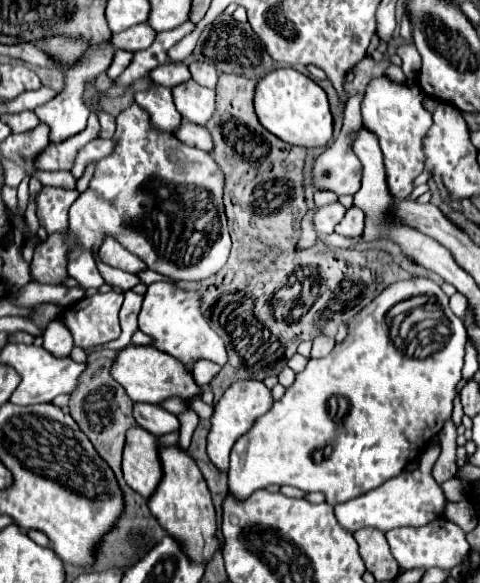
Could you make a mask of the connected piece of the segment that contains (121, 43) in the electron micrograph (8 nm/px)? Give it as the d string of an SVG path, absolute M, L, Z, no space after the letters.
M135 24L133 28L127 28L111 36L111 44L115 44L115 48L129 50L129 52L147 48L153 40L155 40L155 32L153 28L149 28L149 24Z

